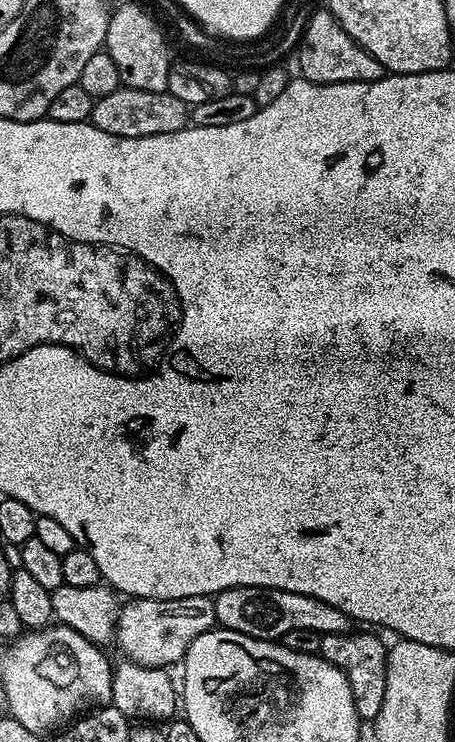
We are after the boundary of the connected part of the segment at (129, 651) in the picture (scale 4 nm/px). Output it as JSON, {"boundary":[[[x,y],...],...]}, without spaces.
{"boundary":[[[191,596],[190,598],[166,599],[166,600],[137,600],[133,599],[125,603],[117,613],[115,643],[127,655],[131,663],[143,666],[143,668],[168,668],[169,665],[183,661],[184,654],[190,646],[190,642],[199,634],[206,633],[215,627],[216,611],[213,608],[213,599],[206,596]]]}

